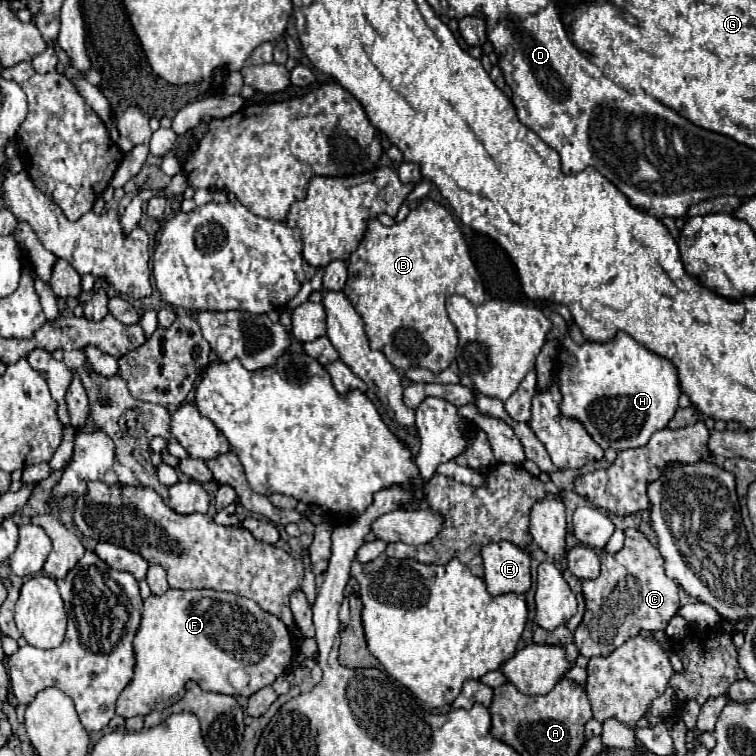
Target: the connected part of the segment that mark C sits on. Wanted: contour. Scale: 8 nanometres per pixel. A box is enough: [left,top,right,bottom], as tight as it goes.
[574,530,678,658]

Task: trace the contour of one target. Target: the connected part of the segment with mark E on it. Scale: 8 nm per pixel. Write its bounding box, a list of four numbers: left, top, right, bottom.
[482,542,530,596]

